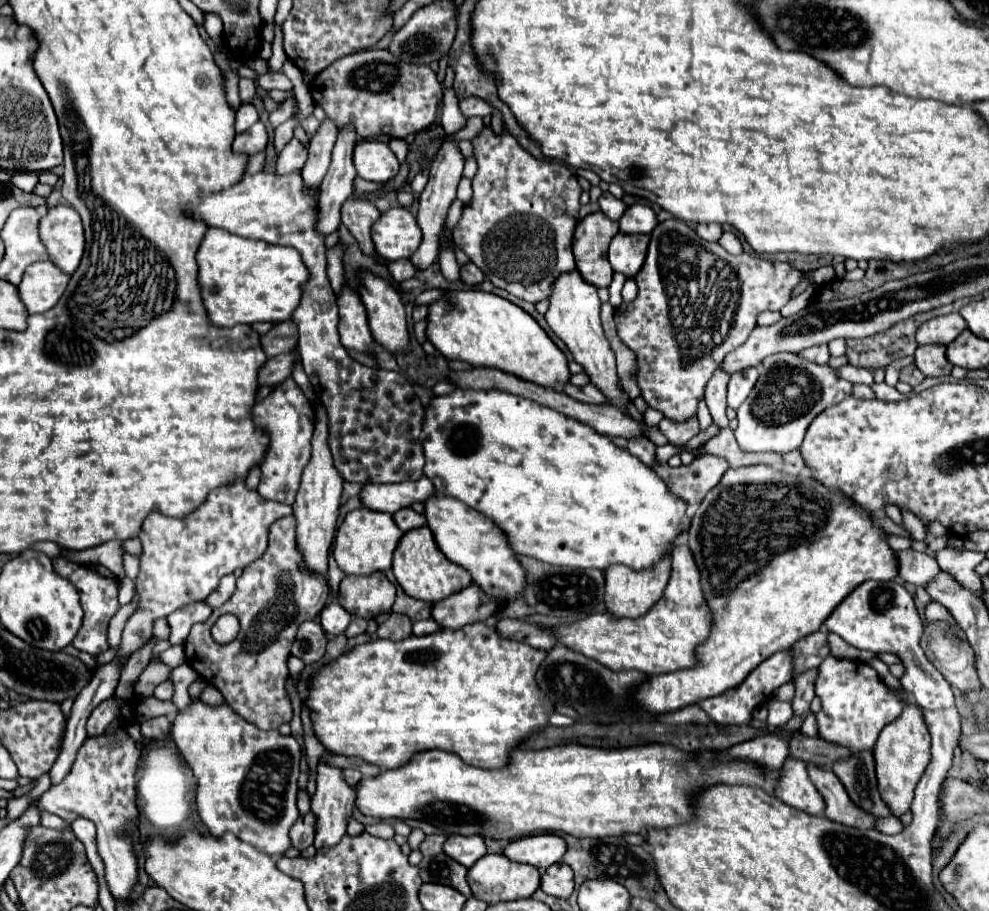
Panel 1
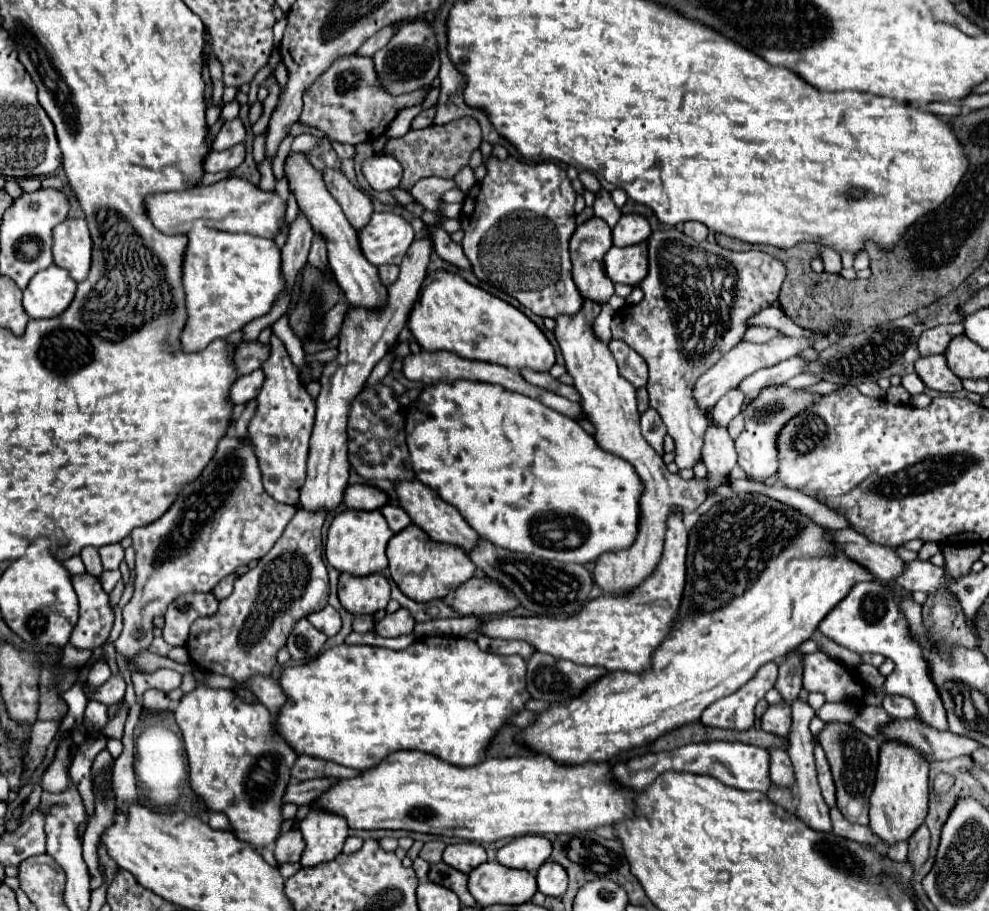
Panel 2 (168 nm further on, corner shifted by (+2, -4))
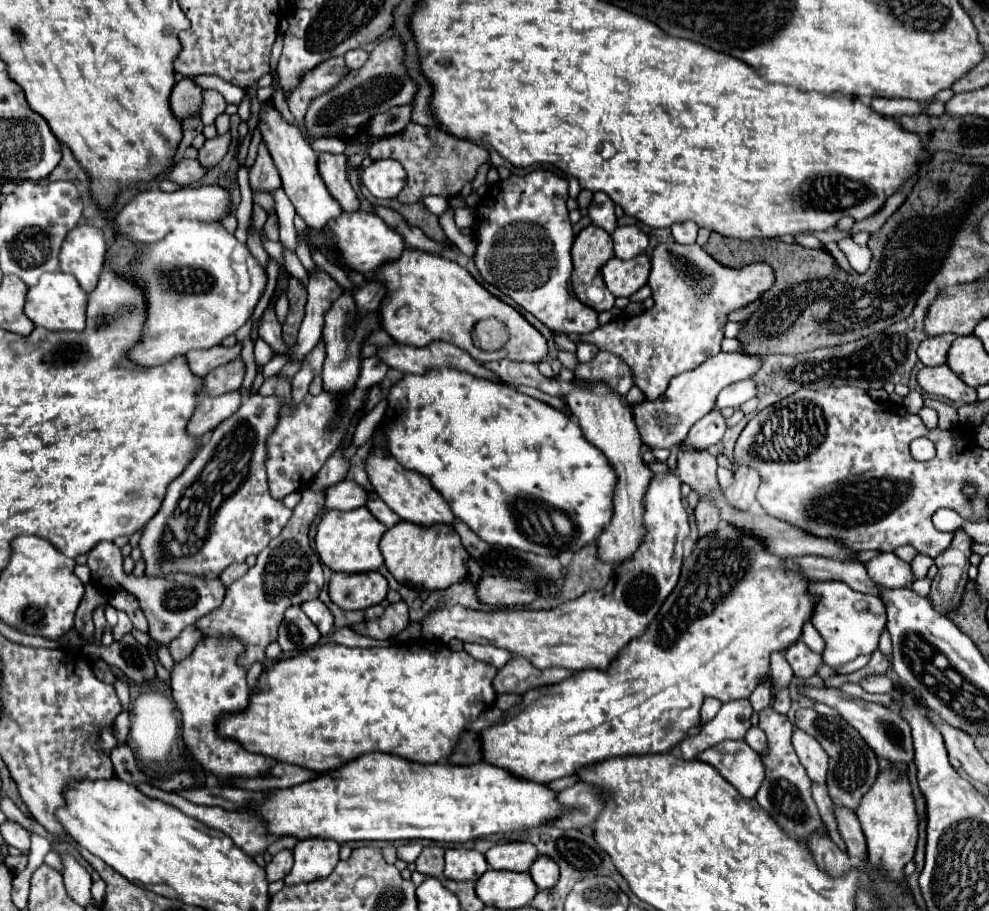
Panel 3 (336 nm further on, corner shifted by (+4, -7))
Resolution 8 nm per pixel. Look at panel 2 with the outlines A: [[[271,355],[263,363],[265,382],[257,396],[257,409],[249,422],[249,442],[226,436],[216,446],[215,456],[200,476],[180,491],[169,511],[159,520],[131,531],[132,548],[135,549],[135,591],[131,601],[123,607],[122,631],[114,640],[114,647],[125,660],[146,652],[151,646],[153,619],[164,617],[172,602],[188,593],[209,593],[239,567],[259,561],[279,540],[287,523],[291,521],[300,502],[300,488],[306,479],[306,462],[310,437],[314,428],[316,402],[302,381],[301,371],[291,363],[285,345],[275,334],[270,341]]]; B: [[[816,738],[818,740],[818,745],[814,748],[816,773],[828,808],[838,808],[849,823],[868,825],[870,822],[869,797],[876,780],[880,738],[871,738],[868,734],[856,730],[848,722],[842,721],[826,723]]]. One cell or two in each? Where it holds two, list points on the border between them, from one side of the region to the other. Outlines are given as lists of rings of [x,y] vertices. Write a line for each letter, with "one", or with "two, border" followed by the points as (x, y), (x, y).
A: two, border (249, 442), (253, 447), (262, 487), (277, 501), (295, 506)
B: two, border (818, 745), (824, 751), (829, 766), (835, 788), (836, 806)

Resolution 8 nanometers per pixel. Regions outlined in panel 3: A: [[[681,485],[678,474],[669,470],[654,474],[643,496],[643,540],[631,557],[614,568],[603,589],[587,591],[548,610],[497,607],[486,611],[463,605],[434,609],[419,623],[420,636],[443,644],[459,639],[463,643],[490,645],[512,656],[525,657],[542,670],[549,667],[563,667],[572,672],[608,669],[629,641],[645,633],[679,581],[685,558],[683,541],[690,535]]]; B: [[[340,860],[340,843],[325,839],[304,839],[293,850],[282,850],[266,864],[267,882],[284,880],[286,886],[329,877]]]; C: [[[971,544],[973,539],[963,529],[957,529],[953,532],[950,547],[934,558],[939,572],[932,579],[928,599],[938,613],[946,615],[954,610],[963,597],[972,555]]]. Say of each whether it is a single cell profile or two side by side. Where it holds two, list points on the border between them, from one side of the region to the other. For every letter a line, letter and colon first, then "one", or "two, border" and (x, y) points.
A: one
B: two, border (292, 850), (293, 862), (284, 879)
C: one

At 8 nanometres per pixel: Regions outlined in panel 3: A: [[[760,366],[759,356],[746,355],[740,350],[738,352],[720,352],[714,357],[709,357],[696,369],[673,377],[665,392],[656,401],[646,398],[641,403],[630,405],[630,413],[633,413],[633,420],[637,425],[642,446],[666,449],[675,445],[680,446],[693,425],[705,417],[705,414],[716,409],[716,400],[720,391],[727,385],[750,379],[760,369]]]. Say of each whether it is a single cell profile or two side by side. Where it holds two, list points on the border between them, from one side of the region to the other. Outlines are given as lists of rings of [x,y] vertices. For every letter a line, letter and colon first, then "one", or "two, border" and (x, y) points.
A: one

